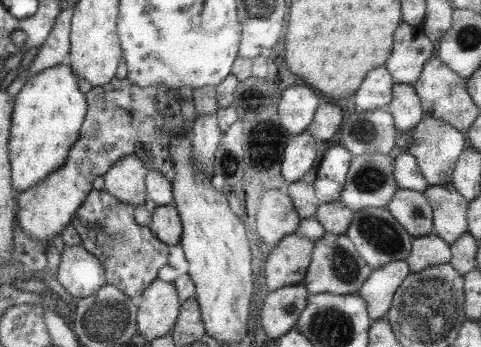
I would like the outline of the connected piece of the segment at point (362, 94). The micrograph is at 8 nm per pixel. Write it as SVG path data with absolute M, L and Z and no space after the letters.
M385 65L373 69L354 95L354 101L358 107L357 111L387 109L393 100L394 85L396 85L396 81Z

